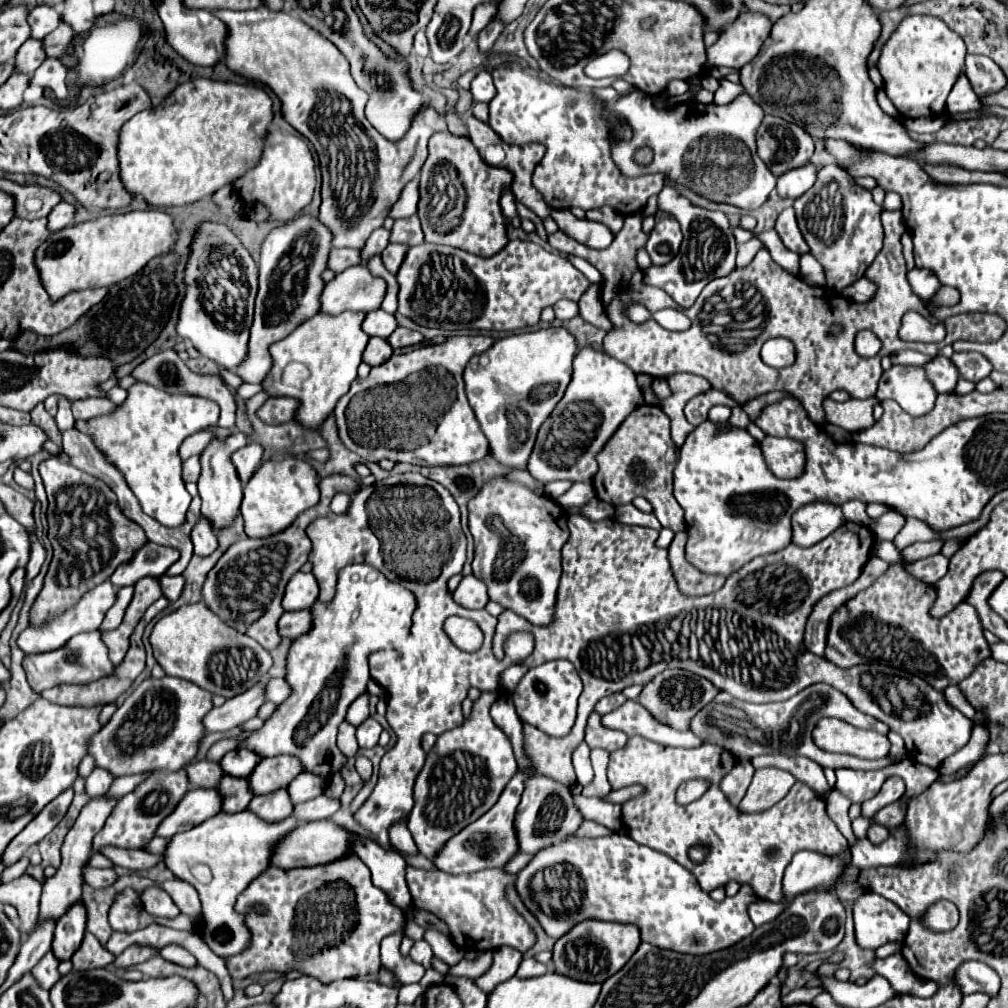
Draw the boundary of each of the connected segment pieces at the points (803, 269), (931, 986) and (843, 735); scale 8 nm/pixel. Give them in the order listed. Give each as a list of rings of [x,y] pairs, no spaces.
[[[811,253],[801,257],[801,267],[799,267],[799,277],[809,283],[811,287],[825,287],[825,273],[823,267],[811,257]]]
[[[895,953],[887,959],[875,959],[873,967],[879,975],[883,975],[893,985],[893,989],[897,993],[909,993],[909,995],[917,995],[917,997],[931,997],[939,989],[939,985],[935,981],[925,981],[925,979],[915,977],[901,953]]]
[[[823,718],[812,731],[814,743],[822,750],[847,753],[863,759],[881,759],[889,755],[889,741],[877,731],[857,729],[845,721]]]

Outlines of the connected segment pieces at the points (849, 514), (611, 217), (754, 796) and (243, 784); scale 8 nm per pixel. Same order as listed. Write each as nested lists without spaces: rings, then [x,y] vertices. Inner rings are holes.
[[[847,501],[841,505],[843,509],[843,515],[847,521],[853,521],[853,523],[861,523],[861,525],[867,525],[869,523],[869,515],[867,515],[867,505],[861,503],[861,501]]]
[[[599,207],[599,209],[591,209],[591,211],[587,211],[587,219],[591,219],[591,221],[599,221],[599,223],[607,225],[613,233],[617,233],[617,231],[621,231],[621,227],[623,227],[625,215],[621,215],[619,211],[611,209],[611,207]]]
[[[775,767],[756,769],[739,809],[743,809],[743,813],[765,811],[779,803],[789,793],[793,783],[795,777],[785,770]]]
[[[225,775],[223,781],[219,783],[219,791],[223,793],[223,811],[227,813],[237,813],[237,811],[247,809],[247,805],[255,797],[249,789],[247,779],[243,777]]]

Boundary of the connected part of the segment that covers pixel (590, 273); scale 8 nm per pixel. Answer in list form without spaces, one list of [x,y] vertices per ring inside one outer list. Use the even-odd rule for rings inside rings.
[[[567,257],[567,259],[569,259],[591,283],[597,283],[597,285],[601,283],[601,273],[599,273],[591,263],[587,263],[585,259],[579,259],[579,257]]]

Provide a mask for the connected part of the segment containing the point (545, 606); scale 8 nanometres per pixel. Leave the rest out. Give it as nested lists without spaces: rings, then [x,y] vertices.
[[[503,475],[487,479],[479,493],[469,501],[469,531],[475,539],[473,575],[487,585],[491,601],[497,601],[533,625],[545,627],[553,623],[557,585],[561,577],[561,549],[569,537],[567,511],[551,497],[537,495],[523,483],[511,481]]]

